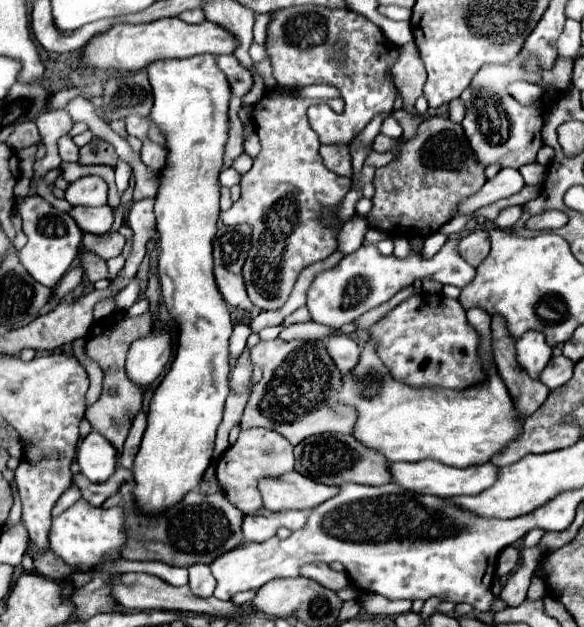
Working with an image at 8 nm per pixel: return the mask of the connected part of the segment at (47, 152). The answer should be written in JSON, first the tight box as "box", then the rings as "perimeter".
{"box":[34,111,72,167],"perimeter":[[[44,111],[36,119],[38,131],[40,131],[40,143],[44,145],[42,159],[36,159],[34,167],[56,167],[56,163],[62,163],[58,155],[58,139],[66,135],[72,127],[72,119],[66,111]]]}

